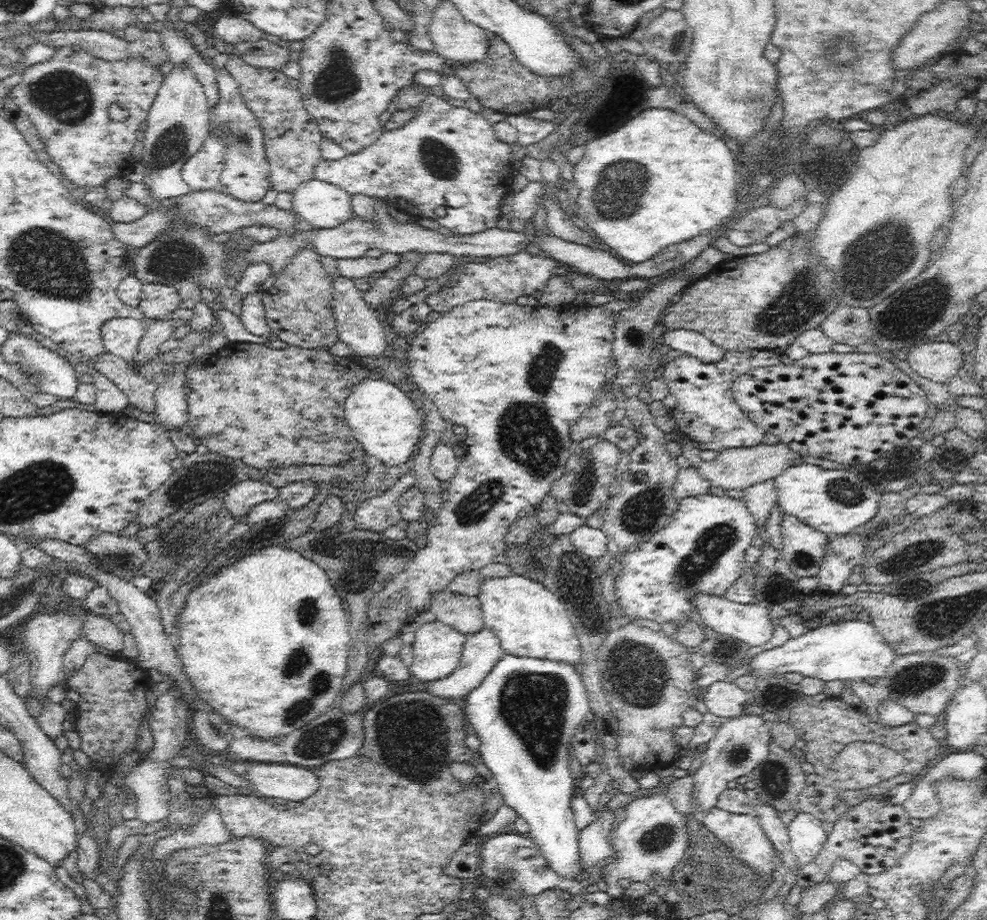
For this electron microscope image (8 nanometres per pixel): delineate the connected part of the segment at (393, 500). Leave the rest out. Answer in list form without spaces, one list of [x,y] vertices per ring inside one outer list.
[[[414,470],[398,479],[384,494],[365,500],[355,510],[352,519],[360,530],[382,532],[401,522],[400,498],[417,484]]]

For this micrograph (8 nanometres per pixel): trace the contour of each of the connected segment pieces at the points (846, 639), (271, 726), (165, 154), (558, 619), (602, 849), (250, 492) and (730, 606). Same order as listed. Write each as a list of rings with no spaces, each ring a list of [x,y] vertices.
[[[829,620],[819,627],[809,629],[800,638],[790,638],[782,646],[762,651],[751,658],[751,672],[754,676],[766,674],[783,675],[786,672],[799,672],[803,676],[830,680],[864,680],[883,677],[893,663],[896,654],[885,642],[884,637],[872,623],[848,620],[832,624]]]
[[[288,546],[264,547],[254,554],[240,557],[236,562],[223,566],[208,581],[194,587],[186,597],[186,606],[182,610],[180,619],[174,622],[175,631],[173,636],[179,639],[180,650],[177,655],[183,664],[183,669],[192,683],[192,688],[198,693],[206,704],[211,706],[213,712],[218,713],[228,724],[242,726],[248,735],[271,739],[290,734],[293,730],[309,727],[317,716],[324,713],[330,706],[339,701],[343,680],[347,673],[347,658],[349,657],[349,633],[350,623],[347,611],[344,609],[342,600],[336,594],[332,583],[329,581],[326,571],[308,557],[304,557],[298,551]]]
[[[174,65],[169,74],[163,75],[162,84],[148,112],[148,128],[145,130],[143,153],[139,158],[145,166],[143,181],[155,200],[170,200],[192,192],[181,177],[180,170],[212,132],[210,110],[204,87],[188,65]]]
[[[511,574],[507,577],[484,578],[477,594],[485,627],[499,638],[501,647],[506,653],[519,657],[542,658],[554,661],[564,661],[575,665],[581,662],[580,641],[575,628],[569,619],[566,605],[556,598],[552,592],[526,592],[527,578]]]
[[[601,809],[600,816],[579,832],[578,853],[580,865],[585,873],[613,858],[613,848],[608,843],[608,834],[612,830],[613,822],[614,811]]]
[[[244,480],[228,492],[223,499],[223,507],[231,514],[234,521],[243,521],[245,514],[252,508],[268,500],[279,500],[279,489],[266,480]]]
[[[698,593],[692,600],[698,619],[718,633],[742,640],[750,646],[766,644],[772,638],[775,626],[770,619],[770,611],[773,602],[770,602],[768,597],[759,604],[741,604],[728,600],[724,596]]]

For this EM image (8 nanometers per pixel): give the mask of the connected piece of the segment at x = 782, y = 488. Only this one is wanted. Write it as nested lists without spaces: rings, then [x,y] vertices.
[[[800,464],[800,466],[790,466],[776,479],[776,491],[778,491],[777,503],[784,515],[798,517],[802,522],[806,522],[808,527],[816,531],[830,534],[836,533],[848,535],[857,531],[863,525],[868,524],[878,512],[881,494],[875,492],[872,484],[860,480],[860,474],[848,472],[846,470],[824,470],[814,464]]]

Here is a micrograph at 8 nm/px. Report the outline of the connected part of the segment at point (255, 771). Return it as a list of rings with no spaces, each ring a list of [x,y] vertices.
[[[245,763],[249,786],[260,797],[284,798],[298,802],[318,790],[318,777],[311,768],[290,763]]]

